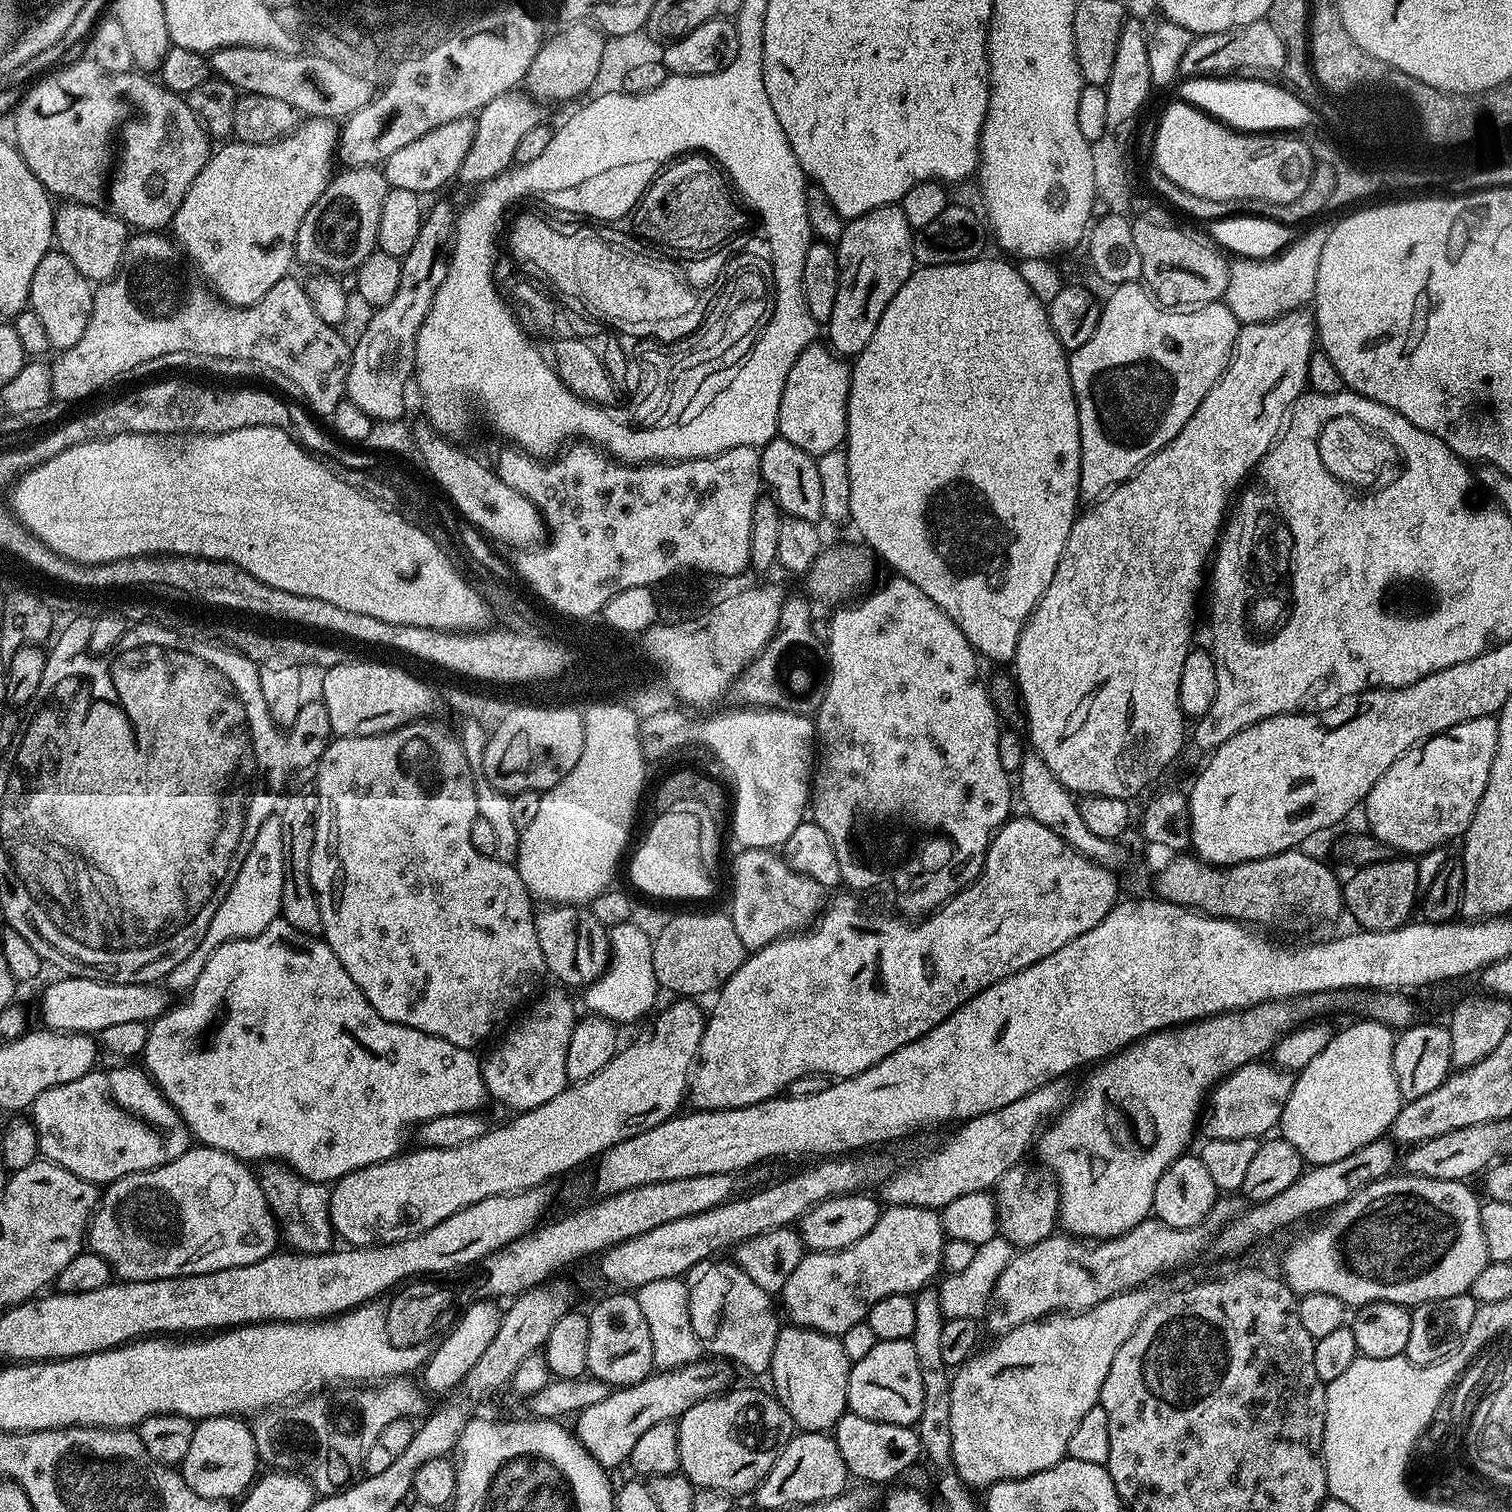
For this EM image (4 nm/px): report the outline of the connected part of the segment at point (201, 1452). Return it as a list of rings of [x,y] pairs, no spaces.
[[[211,1416],[196,1424],[194,1438],[190,1442],[190,1450],[186,1450],[186,1458],[182,1465],[182,1475],[190,1486],[190,1490],[202,1494],[202,1498],[231,1501],[232,1496],[243,1497],[244,1493],[252,1487],[258,1476],[256,1468],[258,1469],[258,1457],[252,1429],[243,1419],[235,1416]]]

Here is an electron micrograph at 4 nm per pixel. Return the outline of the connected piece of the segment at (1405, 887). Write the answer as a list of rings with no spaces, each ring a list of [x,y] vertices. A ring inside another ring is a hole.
[[[1393,858],[1377,864],[1366,864],[1355,869],[1356,872],[1342,884],[1344,906],[1347,915],[1357,920],[1361,929],[1370,932],[1385,932],[1401,928],[1409,923],[1412,911],[1417,911],[1418,874],[1416,860],[1412,858]]]

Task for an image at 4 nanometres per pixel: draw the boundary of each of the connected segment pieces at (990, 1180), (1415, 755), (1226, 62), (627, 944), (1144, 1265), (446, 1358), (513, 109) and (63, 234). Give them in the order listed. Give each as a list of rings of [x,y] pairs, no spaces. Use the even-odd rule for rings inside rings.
[[[1068,1078],[1051,1080],[1046,1082],[1046,1086],[1038,1086],[1038,1090],[1018,1098],[1018,1102],[1010,1102],[1010,1106],[1002,1106],[963,1121],[955,1129],[957,1132],[949,1138],[948,1144],[922,1157],[917,1164],[898,1169],[885,1182],[883,1203],[888,1206],[897,1204],[939,1210],[954,1202],[954,1198],[962,1198],[962,1194],[991,1189],[1008,1168],[1027,1157],[1024,1155],[1035,1145],[1046,1122],[1067,1108],[1074,1095],[1074,1084],[1072,1088],[1070,1081]]]
[[[1483,716],[1482,718],[1470,718],[1470,722],[1462,722],[1450,730],[1439,732],[1439,734],[1432,736],[1429,740],[1417,744],[1415,748],[1406,750],[1406,754],[1402,754],[1402,758],[1398,758],[1394,762],[1394,766],[1390,766],[1390,770],[1386,770],[1386,774],[1382,774],[1382,778],[1378,778],[1378,782],[1374,782],[1370,794],[1364,800],[1362,813],[1364,812],[1365,818],[1368,819],[1367,831],[1380,839],[1382,843],[1389,844],[1393,850],[1400,854],[1421,854],[1447,845],[1447,840],[1452,840],[1455,836],[1456,839],[1463,837],[1464,831],[1468,829],[1474,814],[1478,810],[1478,802],[1486,790],[1486,782],[1490,778],[1490,766],[1494,762],[1497,746],[1498,719],[1496,716]]]
[[[1268,18],[1250,22],[1246,26],[1231,28],[1225,32],[1206,32],[1197,35],[1190,42],[1182,57],[1180,76],[1189,77],[1227,77],[1229,74],[1244,74],[1253,68],[1253,73],[1279,73],[1287,62],[1287,48]]]
[[[631,921],[609,931],[609,964],[606,972],[590,984],[584,1000],[593,1015],[614,1024],[642,1017],[654,1004],[660,987],[653,970],[652,939]]]
[[[1217,1199],[1207,1218],[1193,1228],[1171,1228],[1161,1220],[1149,1218],[1134,1226],[1126,1234],[1112,1236],[1109,1240],[1089,1240],[1067,1234],[1053,1234],[1034,1246],[1021,1248],[1010,1262],[1010,1266],[1002,1270],[1002,1278],[998,1278],[996,1288],[992,1291],[992,1302],[986,1321],[988,1320],[989,1326],[996,1331],[996,1334],[1003,1334],[1031,1320],[1051,1316],[1053,1312],[1084,1312],[1087,1308],[1098,1306],[1098,1302],[1114,1294],[1147,1285],[1151,1281],[1148,1280],[1151,1276],[1190,1263],[1207,1244],[1208,1247],[1211,1245],[1216,1233],[1237,1215],[1238,1207],[1236,1208],[1232,1200],[1235,1199]]]
[[[476,1298],[465,1312],[463,1309],[459,1313],[455,1323],[443,1333],[439,1341],[441,1344],[430,1352],[422,1368],[422,1384],[429,1393],[448,1392],[451,1388],[459,1389],[463,1385],[466,1374],[470,1374],[470,1369],[476,1365],[478,1358],[482,1358],[482,1354],[490,1347],[490,1342],[494,1342],[494,1334],[498,1334],[502,1308],[496,1303],[492,1298]]]
[[[524,90],[498,94],[494,102],[486,102],[486,106],[475,117],[474,142],[470,142],[470,154],[462,158],[459,183],[483,186],[509,171],[514,164],[514,146],[518,146],[518,141],[534,130],[534,126],[545,123],[544,108],[541,101],[532,99]]]
[[[64,202],[54,212],[54,244],[87,280],[103,282],[116,275],[130,239],[129,225],[117,216],[85,204]]]

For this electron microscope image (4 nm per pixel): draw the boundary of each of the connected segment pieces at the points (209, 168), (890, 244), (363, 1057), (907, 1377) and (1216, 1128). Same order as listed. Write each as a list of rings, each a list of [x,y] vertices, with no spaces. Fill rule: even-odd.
[[[308,118],[290,135],[269,144],[231,143],[209,155],[206,166],[202,166],[190,190],[186,190],[182,206],[178,206],[172,219],[170,232],[183,255],[187,259],[189,256],[213,284],[215,295],[225,304],[246,308],[257,304],[272,289],[274,282],[289,275],[288,267],[294,264],[296,255],[298,226],[302,226],[306,210],[318,202],[322,190],[326,190],[334,175],[332,160],[334,164],[338,152],[338,128],[331,120]]]
[[[887,204],[845,223],[844,233],[834,248],[840,267],[840,285],[826,325],[826,340],[832,352],[855,358],[866,342],[870,342],[878,327],[878,318],[882,318],[886,306],[890,306],[890,298],[902,290],[917,267],[912,255],[913,235],[914,229],[906,222],[906,214],[899,204]]]
[[[282,918],[270,922],[262,934],[252,936],[249,940],[231,940],[218,946],[218,950],[209,954],[206,966],[202,966],[202,974],[198,974],[194,986],[188,989],[181,1000],[184,1001],[177,1008],[176,1005],[169,1007],[164,1015],[151,1021],[142,1057],[143,1067],[203,1147],[228,1152],[245,1162],[286,1162],[287,1167],[307,1180],[328,1184],[341,1180],[359,1168],[395,1160],[401,1151],[396,1141],[396,1128],[404,1128],[407,1124],[419,1126],[428,1120],[428,1114],[449,1116],[459,1112],[474,1112],[483,1109],[484,1100],[489,1099],[480,1069],[482,1060],[479,1055],[475,1056],[477,1053],[473,1049],[454,1046],[454,1042],[446,1042],[422,1030],[414,1030],[379,1016],[362,990],[358,990],[354,978],[346,974],[334,950],[330,950],[323,939],[302,934],[302,930],[294,930],[294,926]]]
[[[877,1340],[874,1350],[866,1358],[855,1361],[848,1383],[848,1411],[862,1414],[874,1422],[890,1422],[894,1426],[915,1426],[922,1414],[922,1373],[918,1370],[918,1354],[914,1354],[914,1342],[907,1340]]]
[[[1253,1062],[1235,1068],[1231,1074],[1224,1077],[1215,1088],[1211,1089],[1206,1097],[1206,1107],[1202,1112],[1202,1132],[1205,1132],[1203,1135],[1209,1140],[1267,1137],[1271,1133],[1268,1131],[1271,1128],[1273,1131],[1279,1125],[1282,1110],[1286,1106],[1286,1098],[1290,1098],[1293,1079],[1293,1073],[1283,1072],[1281,1068],[1277,1068],[1271,1062]]]

